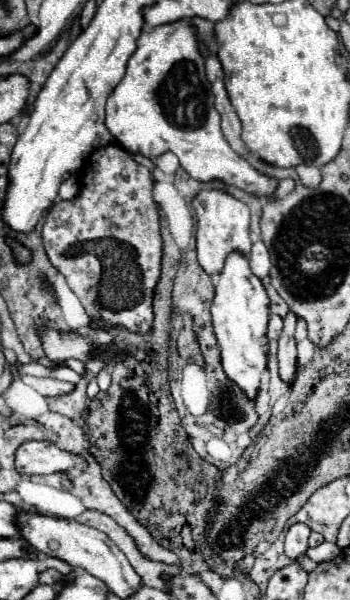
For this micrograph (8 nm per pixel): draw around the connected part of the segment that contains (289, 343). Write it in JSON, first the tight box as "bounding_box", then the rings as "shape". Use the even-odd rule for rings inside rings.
{"bounding_box":[279,312,297,384],"shape":[[[289,312],[285,318],[283,334],[279,338],[279,376],[283,382],[291,384],[297,370],[297,346],[295,346],[295,322],[297,318]]]}

